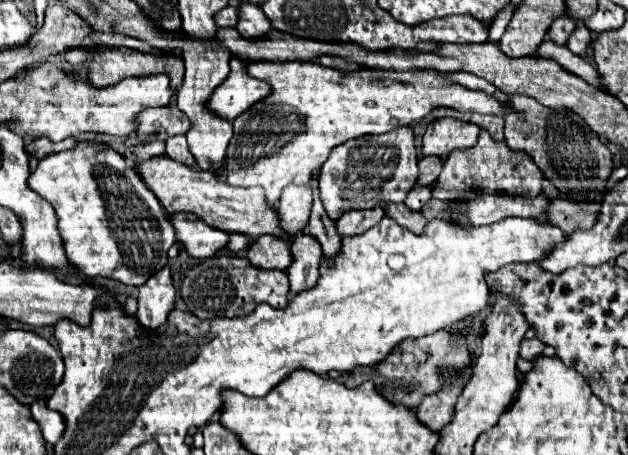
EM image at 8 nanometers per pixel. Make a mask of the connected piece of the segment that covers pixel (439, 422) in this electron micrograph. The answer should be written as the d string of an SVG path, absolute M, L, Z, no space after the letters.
M447 370L447 374L443 374L443 376L445 376L445 386L441 390L425 396L423 402L417 406L417 418L425 426L429 426L431 430L437 430L437 432L451 422L457 398L465 386L465 376L459 372Z

